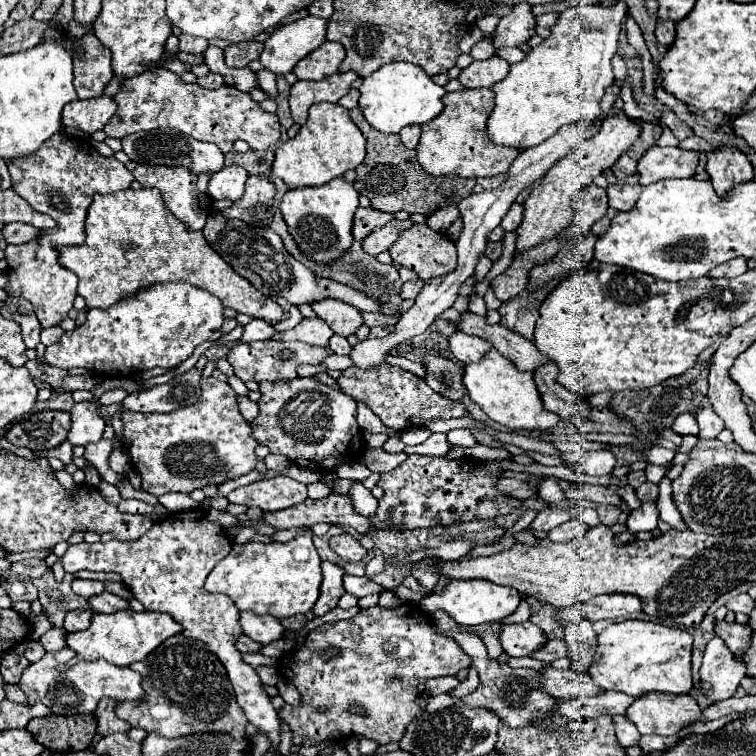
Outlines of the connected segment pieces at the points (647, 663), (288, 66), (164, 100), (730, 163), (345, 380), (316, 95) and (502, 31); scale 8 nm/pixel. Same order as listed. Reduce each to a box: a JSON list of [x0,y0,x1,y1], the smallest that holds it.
[[589,620,693,698],[259,16,327,76],[103,68,279,154],[707,146,753,196],[337,364,465,428],[289,72,357,124],[489,2,537,50]]

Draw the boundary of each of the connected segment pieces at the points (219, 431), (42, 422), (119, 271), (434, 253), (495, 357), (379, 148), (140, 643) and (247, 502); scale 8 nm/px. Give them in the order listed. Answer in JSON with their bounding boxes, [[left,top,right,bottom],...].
[[121,378,255,496],[5,410,71,452],[59,188,283,324],[389,224,457,280],[463,348,559,432],[351,108,475,214],[67,610,183,666],[227,476,307,512]]

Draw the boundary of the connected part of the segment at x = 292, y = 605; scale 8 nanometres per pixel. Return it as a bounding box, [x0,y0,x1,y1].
[205,528,321,618]

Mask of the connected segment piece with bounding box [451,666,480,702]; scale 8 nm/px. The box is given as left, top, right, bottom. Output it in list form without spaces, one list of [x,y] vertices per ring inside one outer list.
[[[471,666],[469,668],[467,679],[464,682],[461,682],[457,687],[455,687],[451,694],[453,694],[453,697],[457,702],[461,700],[463,696],[466,696],[467,694],[471,693],[477,686],[479,685],[479,675],[477,670]]]

